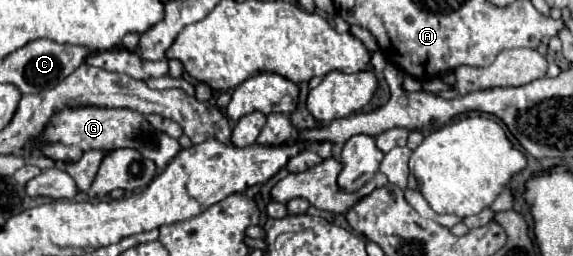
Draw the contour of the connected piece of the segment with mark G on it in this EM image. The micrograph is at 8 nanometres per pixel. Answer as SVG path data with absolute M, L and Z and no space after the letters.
M64 107L62 111L56 111L46 129L36 137L36 145L26 143L24 149L32 151L38 149L44 157L56 161L56 163L76 163L82 153L88 149L100 149L100 151L114 151L130 147L140 151L146 159L152 159L158 169L164 169L168 161L182 149L180 143L172 137L168 137L162 131L156 131L144 115L132 111L132 109L108 109L108 107Z

